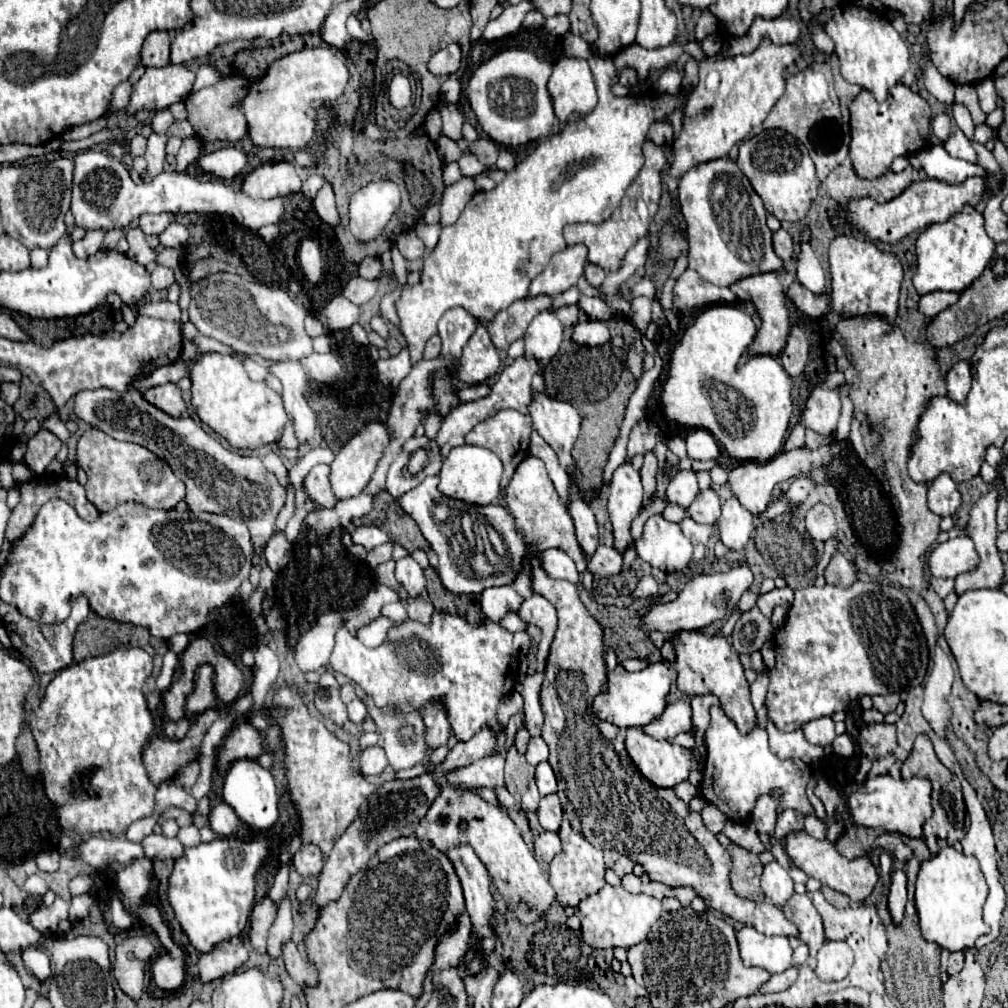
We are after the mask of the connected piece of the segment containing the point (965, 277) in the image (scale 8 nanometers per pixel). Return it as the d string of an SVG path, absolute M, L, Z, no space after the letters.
M965 206L943 224L931 224L917 238L917 272L913 276L915 290L923 296L935 290L959 292L967 288L987 268L995 254L995 242L987 236L983 214L973 206Z

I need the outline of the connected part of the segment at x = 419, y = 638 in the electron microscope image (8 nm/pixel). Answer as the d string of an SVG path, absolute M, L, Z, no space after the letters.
M435 612L431 626L405 620L373 650L367 650L349 630L339 628L335 634L331 668L357 682L375 706L397 704L401 712L409 712L413 708L423 708L431 698L441 700L457 740L469 740L485 724L501 730L497 722L497 704L513 690L519 666L519 656L511 640L513 634L491 620L471 626L461 616Z

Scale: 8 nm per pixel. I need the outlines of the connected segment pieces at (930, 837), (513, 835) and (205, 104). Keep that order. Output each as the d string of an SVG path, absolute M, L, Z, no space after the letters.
M927 734L917 736L909 758L901 766L901 776L903 778L909 778L909 776L927 778L933 786L933 790L931 790L933 816L923 824L923 838L931 854L934 856L939 852L939 848L937 848L938 839L945 838L950 845L954 845L956 842L954 840L959 840L959 836L961 836L961 830L963 830L963 824L965 824L965 814L967 814L965 802L963 802L963 796L961 796L961 784L959 784L959 778L939 762L939 758L935 756L931 738Z
M443 784L439 788L441 792L431 804L425 818L419 822L415 836L419 840L431 840L439 850L449 850L459 844L473 846L479 860L487 866L495 888L513 908L517 918L523 924L537 922L543 912L555 902L555 892L547 882L547 874L537 864L533 852L529 852L527 844L523 842L515 822L501 808L485 802L475 790L451 784Z
M227 76L221 82L217 82L215 86L201 88L199 92L187 96L187 100L185 100L187 114L189 114L187 120L195 128L195 134L203 142L215 142L215 140L237 142L237 140L241 140L247 134L247 122L243 118L243 114L235 108L235 104L245 96L245 92L247 92L247 80L245 78L241 78L241 76Z

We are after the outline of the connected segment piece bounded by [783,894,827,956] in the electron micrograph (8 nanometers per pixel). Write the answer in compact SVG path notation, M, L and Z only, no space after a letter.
M793 894L787 900L787 904L783 906L783 914L799 928L799 932L801 932L799 938L809 946L811 956L815 956L827 938L823 932L821 916L815 910L809 896L807 894Z

